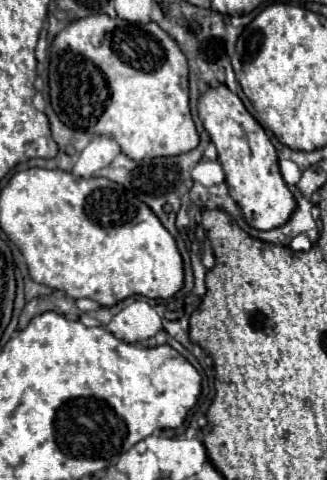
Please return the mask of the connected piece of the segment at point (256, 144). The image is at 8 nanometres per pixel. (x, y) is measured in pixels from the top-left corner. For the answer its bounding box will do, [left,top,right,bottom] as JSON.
[199,84,297,230]

